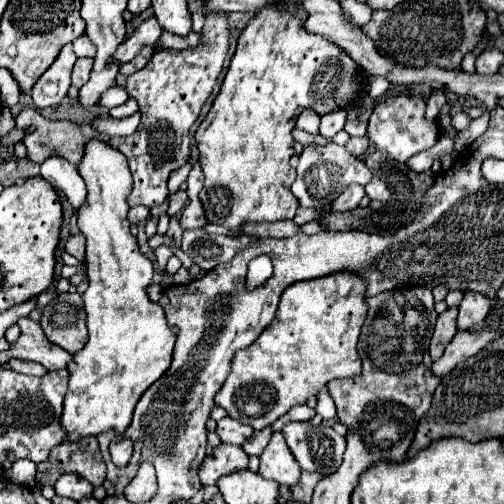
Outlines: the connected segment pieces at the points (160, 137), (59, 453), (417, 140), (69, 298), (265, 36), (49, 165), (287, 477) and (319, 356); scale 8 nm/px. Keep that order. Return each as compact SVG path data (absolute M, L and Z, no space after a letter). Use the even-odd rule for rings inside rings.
M209 14L205 20L205 28L201 34L201 44L197 48L187 48L181 52L173 50L155 50L149 64L127 76L127 92L137 100L141 110L141 124L135 134L123 138L111 138L111 146L123 152L129 160L129 168L133 174L133 192L129 196L129 204L137 206L161 206L167 196L167 180L169 174L181 168L189 158L189 130L197 120L201 106L211 96L211 90L221 74L223 60L229 48L229 32L225 16Z
M93 436L79 442L61 442L51 450L49 460L37 464L37 482L53 486L61 474L81 474L93 488L105 482L105 462L99 452L99 444Z
M397 94L391 96L391 100L379 102L369 118L367 126L367 138L379 148L385 150L393 160L407 162L413 154L421 150L429 150L437 138L439 128L435 122L425 120L425 100L415 94Z
M65 292L53 298L43 310L41 326L53 344L65 348L71 354L79 352L87 344L87 312L81 294Z
M265 8L247 24L237 40L237 50L221 84L221 92L195 134L201 168L205 174L205 186L199 192L199 200L205 208L209 224L219 224L231 232L243 232L247 222L275 222L281 218L293 218L299 204L291 194L295 170L289 166L289 158L295 144L291 130L299 116L299 106L313 106L321 116L337 106L347 106L361 88L357 80L357 62L353 62L341 48L327 42L323 36L309 34L301 26L303 20L305 12L301 10L295 14L285 14L275 8Z
M49 156L41 164L41 176L47 182L51 182L55 190L63 192L73 208L79 208L85 202L85 196L87 196L85 182L81 180L77 166L69 164L69 160L59 156Z
M273 432L269 446L261 454L259 474L265 480L275 480L289 488L293 484L297 484L297 480L301 476L301 468L285 444L283 432Z
M335 272L333 276L301 280L301 284L291 284L289 288L285 288L275 320L249 348L237 350L237 354L233 356L231 372L223 388L215 396L217 406L223 406L231 418L249 424L255 430L261 430L281 418L291 406L305 404L307 398L317 396L329 380L359 376L361 358L357 354L357 342L369 310L365 302L365 288L365 280L361 280L353 272Z

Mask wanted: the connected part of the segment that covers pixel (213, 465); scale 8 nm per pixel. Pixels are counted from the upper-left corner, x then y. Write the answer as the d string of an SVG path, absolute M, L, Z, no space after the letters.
M219 444L213 450L213 456L207 456L201 464L201 470L199 470L201 484L203 486L215 484L225 474L245 470L247 464L249 464L249 456L245 456L245 452L241 452L241 446Z

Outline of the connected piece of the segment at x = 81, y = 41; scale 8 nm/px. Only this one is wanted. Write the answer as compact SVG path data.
M83 34L73 42L73 52L77 56L95 56L95 46L91 44L91 40Z

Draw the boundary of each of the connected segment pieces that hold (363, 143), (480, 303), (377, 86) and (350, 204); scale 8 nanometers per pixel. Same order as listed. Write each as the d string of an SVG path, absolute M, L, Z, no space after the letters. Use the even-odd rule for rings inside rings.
M363 136L363 138L351 138L349 142L347 142L347 150L353 154L353 156L361 156L365 150L367 150L367 146L369 146L369 140Z
M465 292L461 304L459 304L459 316L457 316L457 328L459 332L473 330L477 324L485 320L489 312L489 298L477 294L477 292Z
M373 78L369 84L369 98L371 100L381 100L385 96L385 92L389 90L389 82L385 78Z
M353 184L353 186L345 188L345 192L341 192L341 196L331 204L331 210L333 210L333 212L349 212L349 210L353 210L353 208L359 206L359 200L361 200L363 196L365 196L363 186Z

